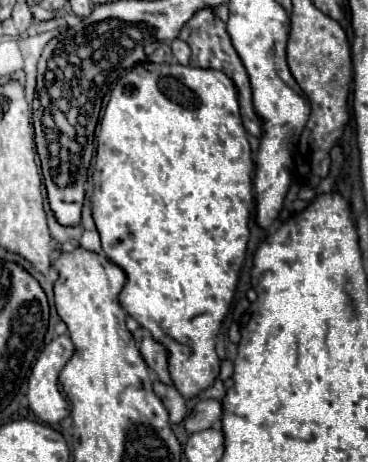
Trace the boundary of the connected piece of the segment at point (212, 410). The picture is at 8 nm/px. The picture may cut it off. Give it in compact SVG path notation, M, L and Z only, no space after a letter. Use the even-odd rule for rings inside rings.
M202 399L198 401L198 405L194 407L194 411L190 413L190 417L186 417L186 431L188 433L196 433L196 431L204 431L210 429L222 415L222 405L218 399Z

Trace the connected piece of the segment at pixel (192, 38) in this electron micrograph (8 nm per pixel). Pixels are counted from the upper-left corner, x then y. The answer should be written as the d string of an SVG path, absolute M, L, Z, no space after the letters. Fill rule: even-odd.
M204 7L204 9L198 9L194 13L194 17L182 27L178 39L182 39L184 43L190 45L192 49L192 57L190 57L190 65L192 67L200 67L200 69L222 69L222 73L226 73L236 89L238 89L238 103L240 103L240 113L242 113L242 123L246 127L246 131L254 137L260 137L262 133L262 123L258 119L258 115L254 113L252 109L252 91L250 91L250 81L248 81L248 73L236 53L236 49L232 47L232 41L226 33L226 25L218 19L218 15L210 9L210 7Z

